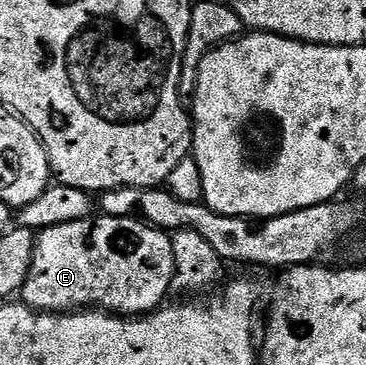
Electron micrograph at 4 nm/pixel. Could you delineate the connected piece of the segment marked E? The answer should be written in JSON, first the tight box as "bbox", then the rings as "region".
{"bbox":[19,216,174,316],"region":[[[90,216],[71,224],[55,224],[55,228],[37,234],[37,250],[19,298],[24,305],[42,314],[67,314],[82,308],[100,308],[118,316],[152,314],[171,294],[174,272],[173,239],[166,231],[134,217]]]}

